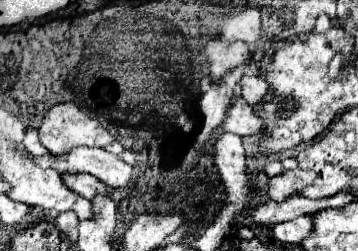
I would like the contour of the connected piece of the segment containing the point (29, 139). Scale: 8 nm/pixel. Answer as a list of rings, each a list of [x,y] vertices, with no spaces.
[[[33,128],[28,131],[23,140],[23,144],[25,144],[27,150],[34,156],[42,156],[49,153],[49,151],[39,142],[38,129]]]

